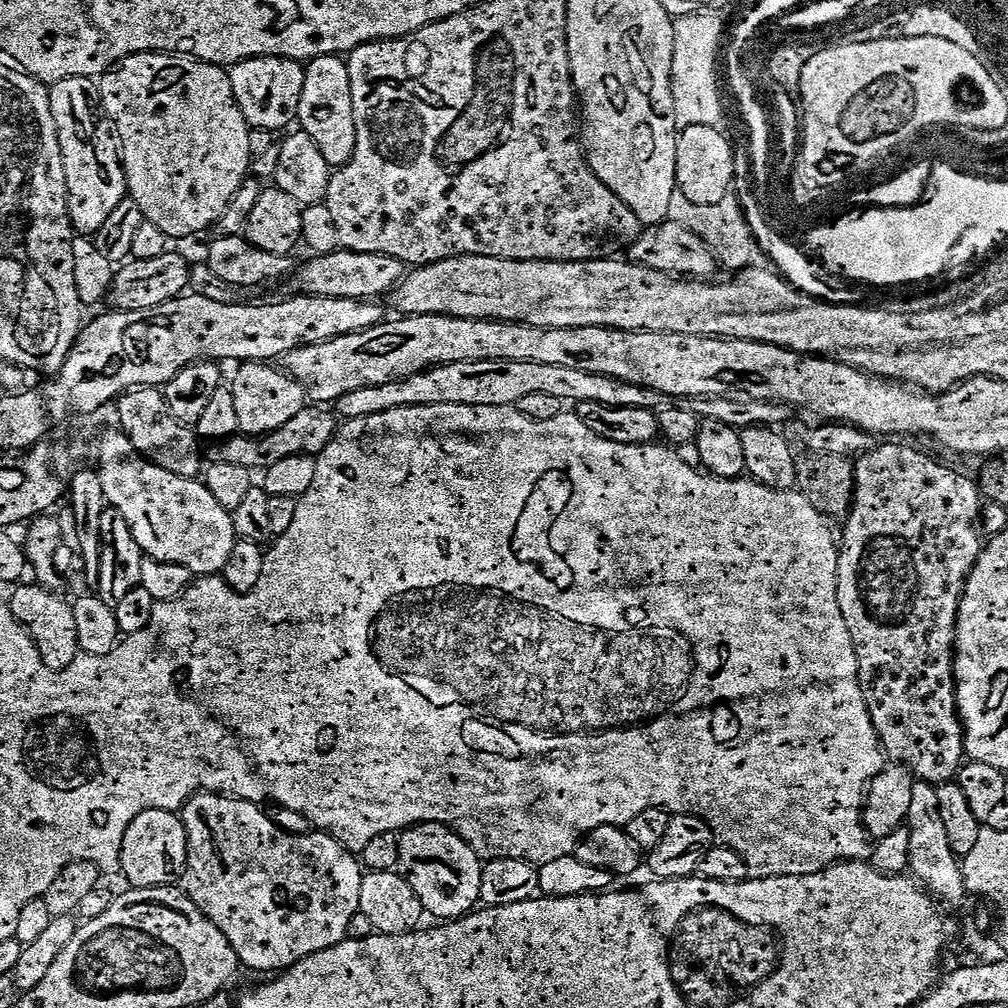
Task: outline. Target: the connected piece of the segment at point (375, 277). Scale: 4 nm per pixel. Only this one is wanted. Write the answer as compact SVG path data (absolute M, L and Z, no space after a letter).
M341 250L325 256L312 256L291 273L293 293L301 296L333 296L351 300L372 300L395 289L406 275L404 261L386 254L362 254Z

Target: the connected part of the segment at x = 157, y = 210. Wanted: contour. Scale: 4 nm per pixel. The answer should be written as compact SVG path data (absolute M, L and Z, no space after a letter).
M139 52L137 56L128 56L119 60L113 68L108 69L99 77L100 103L110 117L120 146L120 158L124 165L124 177L128 183L127 195L142 210L145 221L157 233L169 238L175 236L196 236L208 227L215 225L222 218L226 206L234 198L234 194L242 186L242 182L249 175L253 156L250 154L250 129L240 107L236 105L234 90L230 86L228 72L221 65L207 64L204 60L193 60L191 56L169 54L167 52Z

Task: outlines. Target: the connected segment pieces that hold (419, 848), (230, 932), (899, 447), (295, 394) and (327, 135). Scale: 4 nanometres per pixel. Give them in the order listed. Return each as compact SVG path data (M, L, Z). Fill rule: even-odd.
M418 824L415 828L405 828L400 832L400 867L398 869L406 882L410 882L410 890L418 894L418 902L422 902L425 913L429 917L437 916L437 921L451 922L468 915L480 904L482 890L482 863L477 854L461 838L457 832L444 824Z
M197 794L193 796L182 809L184 829L188 839L188 857L186 858L186 866L182 877L182 890L188 895L190 902L194 902L194 906L198 906L198 910L202 910L205 917L210 918L210 922L214 922L214 926L218 926L218 930L222 930L222 934L226 934L226 942L230 942L234 954L240 959L241 965L245 969L248 967L253 968L256 972L279 974L292 968L298 962L310 958L322 950L330 950L341 944L343 940L348 939L350 918L354 918L354 914L360 911L360 895L362 894L364 872L362 871L361 861L348 849L343 848L334 837L328 836L319 830L309 831L306 836L295 836L289 832L283 832L272 820L271 815L264 811L265 809L261 805L254 804L251 800L237 800L219 794ZM290 842L292 842L292 860L290 860L292 874L286 874L286 854L290 852Z
M884 442L872 449L865 456L855 461L856 494L852 501L852 510L846 517L844 540L839 545L840 561L838 562L838 606L850 630L850 642L854 642L854 654L858 658L860 689L868 707L874 730L880 739L880 747L889 761L909 768L916 780L925 780L928 784L947 784L957 779L965 763L964 726L960 722L960 713L956 710L956 674L952 671L954 645L956 643L956 609L960 595L964 593L964 583L980 557L982 536L978 531L981 519L982 493L975 483L964 476L943 468L936 460L931 460L924 452L911 448L908 442Z
M244 362L239 365L236 377L230 381L234 394L234 411L238 414L238 426L243 435L267 436L294 418L306 406L304 387L287 372L268 362Z
M339 55L318 56L307 61L298 124L302 131L314 138L314 146L322 150L322 158L326 158L333 170L352 161L356 149L354 102L350 94L348 65Z

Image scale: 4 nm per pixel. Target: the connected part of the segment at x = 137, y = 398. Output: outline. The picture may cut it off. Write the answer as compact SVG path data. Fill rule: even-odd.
M159 387L138 388L124 393L115 401L114 409L120 415L119 427L130 438L134 450L154 466L170 470L187 480L197 479L205 467L201 441L189 425L179 424L168 412L168 403Z

